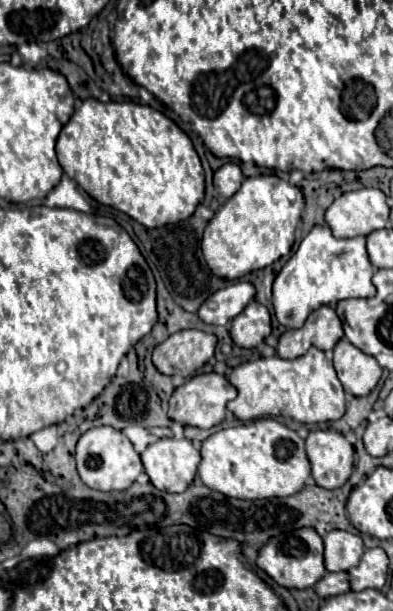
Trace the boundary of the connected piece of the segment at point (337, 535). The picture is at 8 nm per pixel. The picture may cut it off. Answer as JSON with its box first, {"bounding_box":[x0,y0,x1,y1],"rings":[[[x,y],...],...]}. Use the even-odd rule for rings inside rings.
{"bounding_box":[325,530,365,572],"rings":[[[333,530],[325,538],[325,568],[327,572],[341,572],[353,568],[365,552],[363,540],[357,534],[345,530]]]}

